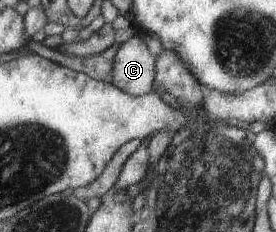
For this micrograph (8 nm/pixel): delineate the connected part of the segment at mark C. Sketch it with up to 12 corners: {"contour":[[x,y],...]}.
{"contour":[[133,35],[118,46],[113,84],[131,96],[153,89],[154,57]]}

